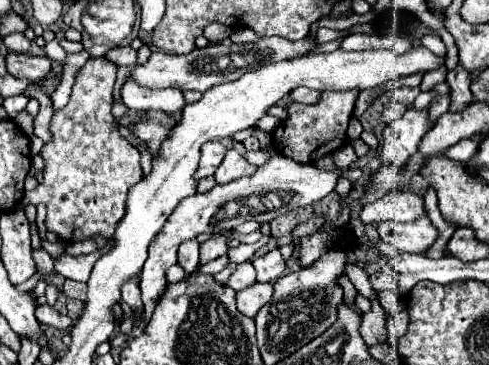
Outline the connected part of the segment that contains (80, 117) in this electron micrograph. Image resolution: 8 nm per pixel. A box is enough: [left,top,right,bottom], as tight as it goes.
[22,57,143,243]

